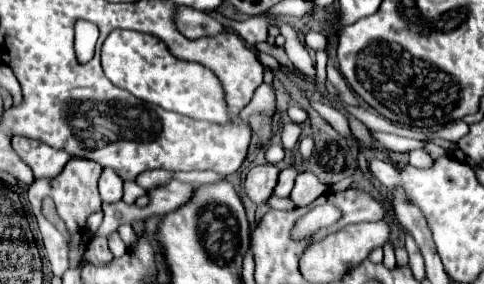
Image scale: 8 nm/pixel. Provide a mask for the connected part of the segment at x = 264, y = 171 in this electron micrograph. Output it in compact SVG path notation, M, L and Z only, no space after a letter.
M274 164L254 166L248 172L248 178L246 178L246 194L248 194L248 198L252 202L256 202L256 204L264 204L274 192L278 172L280 170Z

